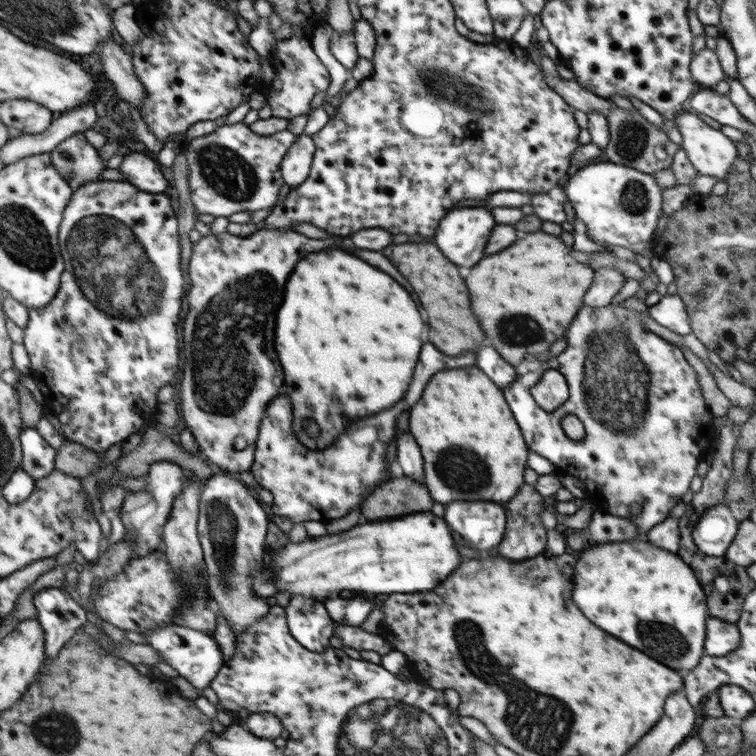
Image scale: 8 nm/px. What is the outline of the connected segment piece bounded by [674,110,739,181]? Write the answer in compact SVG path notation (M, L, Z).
M682 110L674 116L674 121L677 123L676 128L682 135L681 146L686 151L688 160L692 163L696 173L724 181L732 171L734 160L739 158L738 149L736 149L737 143L732 142L719 129L708 126L696 113Z

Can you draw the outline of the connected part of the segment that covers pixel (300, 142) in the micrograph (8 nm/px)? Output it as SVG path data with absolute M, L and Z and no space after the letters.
M305 132L298 135L281 164L284 182L290 188L298 187L308 178L313 163L315 144Z

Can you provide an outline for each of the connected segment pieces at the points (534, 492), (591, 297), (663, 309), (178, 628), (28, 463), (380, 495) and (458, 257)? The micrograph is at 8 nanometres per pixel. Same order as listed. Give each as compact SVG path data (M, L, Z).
M528 483L520 486L520 490L507 503L503 504L505 508L505 516L507 522L505 525L505 535L500 545L496 548L498 554L502 554L504 558L512 560L524 560L534 558L546 552L547 530L541 520L541 513L544 511L543 497L535 486Z
M612 266L595 268L592 286L582 298L584 306L592 306L592 308L608 306L625 282L626 277L618 268Z
M668 293L660 304L648 306L648 314L676 334L686 336L692 332L686 305L678 294Z
M168 625L152 627L148 632L142 632L148 646L152 646L160 655L164 662L172 665L180 676L184 676L188 682L192 682L199 692L210 686L212 679L224 666L224 658L212 635L198 631L182 625Z
M35 428L24 429L20 434L22 442L22 469L34 480L48 476L55 469L55 450L48 442L36 431Z
M390 478L366 498L362 516L368 520L393 520L394 516L431 511L433 498L425 483L412 478Z
M454 206L450 209L444 218L442 218L438 224L438 230L436 230L436 238L434 242L438 244L438 248L458 266L474 266L480 258L482 258L482 252L484 252L484 246L492 234L492 228L496 226L496 220L494 216L484 210L484 207L457 207Z

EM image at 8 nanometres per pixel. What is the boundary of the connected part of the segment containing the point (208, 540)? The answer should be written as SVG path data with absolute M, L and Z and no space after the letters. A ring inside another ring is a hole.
M214 474L204 480L199 500L198 538L208 566L209 592L212 592L220 615L228 621L234 634L248 630L271 607L266 598L252 592L248 586L252 585L255 572L259 572L264 563L264 548L268 548L265 536L270 520L268 508L250 495L240 481L223 474Z

